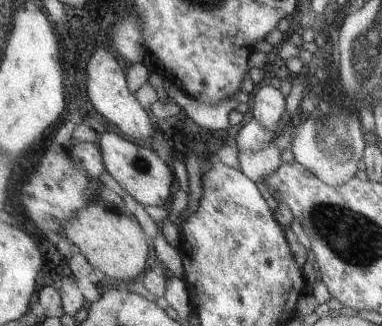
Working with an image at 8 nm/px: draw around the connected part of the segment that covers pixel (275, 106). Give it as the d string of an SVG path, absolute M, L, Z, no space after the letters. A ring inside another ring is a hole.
M267 85L255 96L254 120L260 121L270 131L279 131L280 120L286 114L286 96L279 88Z

